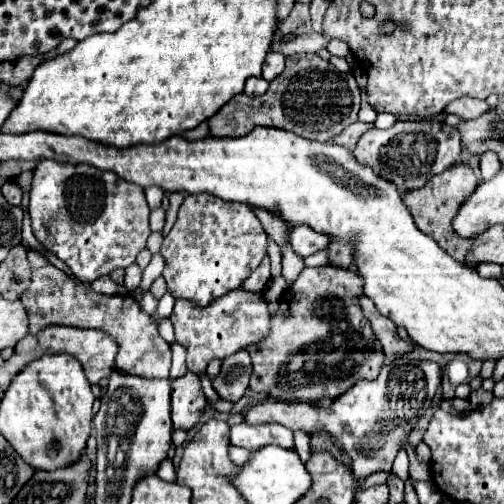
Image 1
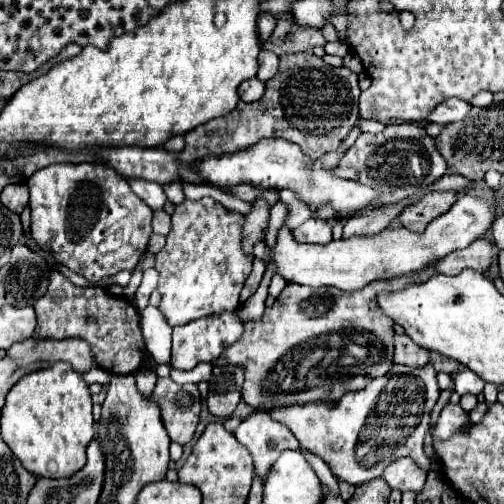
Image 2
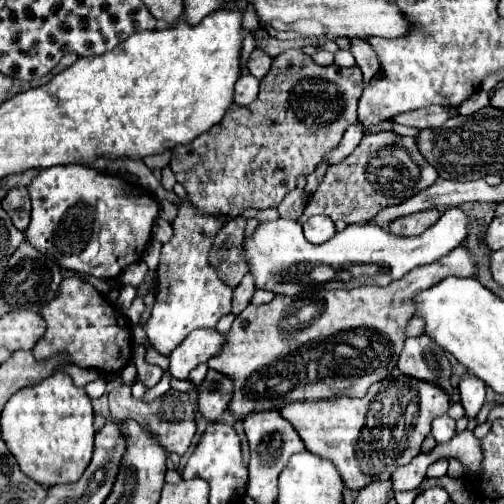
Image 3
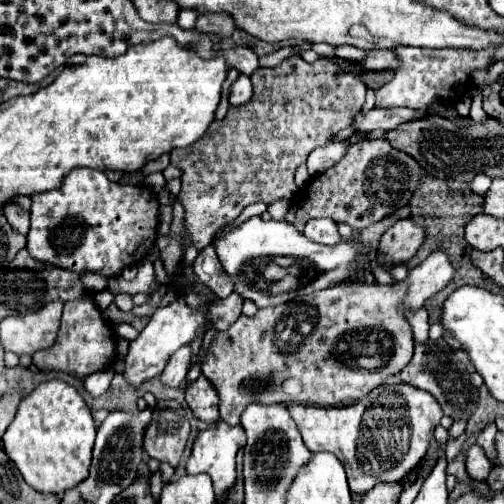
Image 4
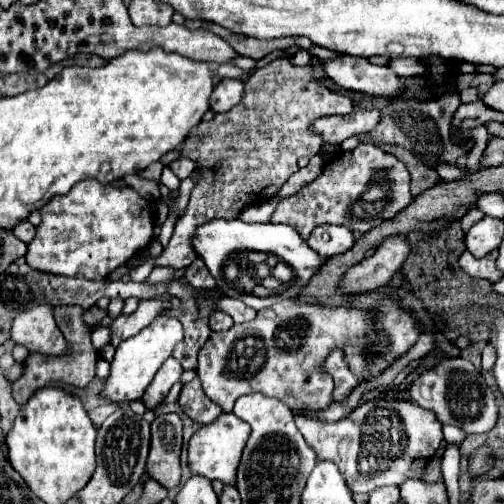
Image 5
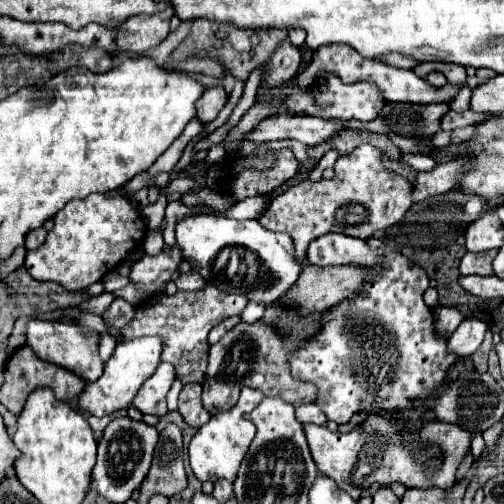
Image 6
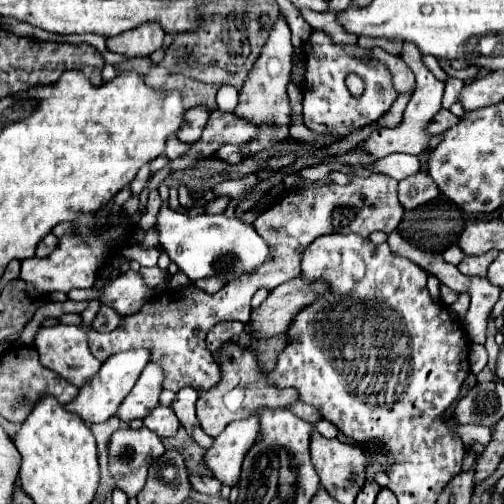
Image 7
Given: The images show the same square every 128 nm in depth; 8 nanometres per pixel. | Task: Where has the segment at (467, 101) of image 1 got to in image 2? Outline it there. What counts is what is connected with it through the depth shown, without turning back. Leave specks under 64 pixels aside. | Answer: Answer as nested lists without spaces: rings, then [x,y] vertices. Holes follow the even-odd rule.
[[[448,98],[444,100],[442,104],[438,104],[426,118],[426,122],[432,122],[432,124],[450,124],[450,122],[456,122],[456,120],[462,120],[468,112],[470,112],[470,104],[464,102],[464,100],[456,100],[456,98]]]

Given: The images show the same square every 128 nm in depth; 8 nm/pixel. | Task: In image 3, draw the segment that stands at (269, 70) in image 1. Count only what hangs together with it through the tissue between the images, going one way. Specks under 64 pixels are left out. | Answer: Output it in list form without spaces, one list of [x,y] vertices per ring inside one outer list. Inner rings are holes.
[[[256,48],[256,50],[250,54],[250,60],[248,60],[248,72],[260,80],[260,78],[266,76],[270,64],[272,64],[272,58],[270,58],[266,52],[262,52],[262,50]]]

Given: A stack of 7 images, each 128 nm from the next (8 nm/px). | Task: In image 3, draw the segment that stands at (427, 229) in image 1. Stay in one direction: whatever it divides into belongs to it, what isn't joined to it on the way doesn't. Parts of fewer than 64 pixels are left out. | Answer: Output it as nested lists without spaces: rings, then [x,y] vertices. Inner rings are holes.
[[[428,208],[404,218],[396,218],[388,224],[388,232],[394,236],[420,236],[424,228],[430,228],[440,218],[436,208]]]

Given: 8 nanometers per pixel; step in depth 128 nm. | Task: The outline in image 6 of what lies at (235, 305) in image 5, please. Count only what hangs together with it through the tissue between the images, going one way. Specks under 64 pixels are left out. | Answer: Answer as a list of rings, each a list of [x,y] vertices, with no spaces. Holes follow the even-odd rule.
[[[250,300],[250,302],[248,302],[248,306],[244,308],[244,312],[240,314],[240,316],[242,316],[242,322],[248,322],[248,324],[258,322],[258,320],[262,318],[262,314],[264,314],[264,308],[266,308],[264,304]]]

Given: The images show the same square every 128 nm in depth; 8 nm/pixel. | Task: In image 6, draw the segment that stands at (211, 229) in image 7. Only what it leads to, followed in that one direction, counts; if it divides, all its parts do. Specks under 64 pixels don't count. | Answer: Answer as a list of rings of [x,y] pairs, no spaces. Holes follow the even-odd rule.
[[[194,214],[188,218],[182,218],[176,222],[176,246],[182,252],[182,258],[208,280],[208,284],[216,284],[220,290],[230,292],[232,280],[226,276],[226,268],[218,270],[216,260],[226,248],[246,248],[252,250],[260,260],[260,272],[266,274],[266,280],[270,280],[268,288],[254,288],[254,290],[242,290],[250,300],[274,304],[280,300],[280,296],[298,280],[300,272],[306,264],[298,264],[294,258],[292,240],[284,236],[282,232],[270,232],[258,224],[258,220],[234,220],[228,216],[214,216],[214,214]]]

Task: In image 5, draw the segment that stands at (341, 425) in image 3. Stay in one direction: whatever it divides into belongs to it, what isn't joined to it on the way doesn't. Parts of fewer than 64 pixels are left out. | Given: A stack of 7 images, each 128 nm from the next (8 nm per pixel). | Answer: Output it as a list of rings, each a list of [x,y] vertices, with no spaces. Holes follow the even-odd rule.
[[[402,400],[364,402],[348,418],[342,418],[342,420],[332,422],[332,424],[318,422],[318,420],[304,418],[304,416],[296,416],[296,426],[302,432],[304,440],[314,448],[318,460],[330,460],[338,466],[340,474],[346,480],[346,486],[354,494],[372,492],[372,490],[376,490],[380,486],[388,486],[388,484],[400,486],[408,478],[422,478],[428,460],[436,454],[436,450],[440,448],[440,444],[444,440],[442,424],[436,420],[436,416],[432,416],[432,412],[420,408],[416,402],[402,402]]]

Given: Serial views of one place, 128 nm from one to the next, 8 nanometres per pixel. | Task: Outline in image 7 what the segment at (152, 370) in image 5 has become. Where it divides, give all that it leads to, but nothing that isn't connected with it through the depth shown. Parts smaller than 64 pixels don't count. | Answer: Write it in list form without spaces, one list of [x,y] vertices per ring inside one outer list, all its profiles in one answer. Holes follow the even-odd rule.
[[[144,348],[140,350],[128,350],[128,352],[120,352],[110,356],[100,372],[96,372],[96,376],[92,376],[92,380],[88,380],[82,388],[80,394],[66,404],[66,408],[74,414],[78,414],[86,424],[98,424],[98,422],[106,422],[110,416],[116,414],[118,406],[122,404],[122,400],[128,396],[128,392],[132,390],[132,386],[136,384],[142,368],[148,364],[148,352]]]

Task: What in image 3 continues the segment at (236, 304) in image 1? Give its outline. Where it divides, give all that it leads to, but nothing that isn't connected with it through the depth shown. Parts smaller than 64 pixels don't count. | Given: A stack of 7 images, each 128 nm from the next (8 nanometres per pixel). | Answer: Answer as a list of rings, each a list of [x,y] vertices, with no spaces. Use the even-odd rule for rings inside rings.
[[[214,328],[192,332],[192,336],[188,336],[170,354],[170,374],[178,380],[186,380],[192,368],[220,352],[220,344],[224,344],[224,336],[218,334]]]

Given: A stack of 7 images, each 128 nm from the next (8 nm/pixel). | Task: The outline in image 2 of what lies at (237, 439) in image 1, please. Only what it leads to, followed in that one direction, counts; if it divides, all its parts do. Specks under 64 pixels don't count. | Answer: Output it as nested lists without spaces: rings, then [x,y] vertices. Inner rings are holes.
[[[268,412],[250,414],[238,428],[236,438],[244,444],[254,458],[254,472],[260,480],[266,480],[280,452],[298,450],[300,442],[284,424],[270,418]]]

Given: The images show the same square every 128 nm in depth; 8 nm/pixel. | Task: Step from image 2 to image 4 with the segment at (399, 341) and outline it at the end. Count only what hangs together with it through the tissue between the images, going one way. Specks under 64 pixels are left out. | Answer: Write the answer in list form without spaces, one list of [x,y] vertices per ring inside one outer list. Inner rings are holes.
[[[440,338],[440,340],[428,340],[424,344],[416,344],[414,346],[414,356],[410,360],[410,364],[400,372],[402,382],[410,384],[414,388],[426,390],[430,392],[442,412],[446,416],[450,416],[454,422],[456,420],[470,420],[472,414],[476,412],[478,406],[478,388],[472,386],[472,396],[470,396],[470,372],[466,370],[466,364],[456,356],[456,352]]]

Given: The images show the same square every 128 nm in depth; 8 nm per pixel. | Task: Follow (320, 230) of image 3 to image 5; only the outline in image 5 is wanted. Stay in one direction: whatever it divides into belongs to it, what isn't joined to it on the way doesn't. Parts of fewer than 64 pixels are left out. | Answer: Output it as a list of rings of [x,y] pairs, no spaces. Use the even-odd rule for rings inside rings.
[[[334,224],[316,226],[312,236],[308,238],[308,246],[314,252],[320,252],[322,258],[332,258],[332,256],[344,254],[354,246],[354,242],[356,242],[356,238],[352,236],[352,232],[348,228],[340,228]]]

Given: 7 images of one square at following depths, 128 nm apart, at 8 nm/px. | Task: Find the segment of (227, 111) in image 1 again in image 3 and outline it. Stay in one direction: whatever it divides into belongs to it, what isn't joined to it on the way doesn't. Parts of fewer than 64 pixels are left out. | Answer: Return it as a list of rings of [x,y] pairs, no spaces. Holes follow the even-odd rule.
[[[288,50],[274,58],[270,72],[260,80],[260,94],[248,106],[232,104],[220,124],[198,136],[190,144],[180,144],[172,150],[170,168],[176,180],[186,188],[188,202],[202,214],[238,216],[246,208],[274,208],[282,198],[296,188],[298,176],[308,176],[316,170],[322,156],[336,148],[342,134],[350,124],[358,122],[358,100],[362,96],[364,82],[358,66],[338,68],[318,66],[310,56],[300,50]]]

